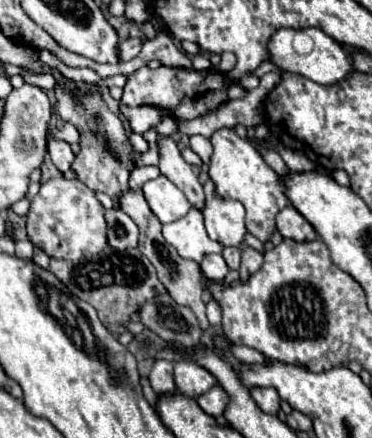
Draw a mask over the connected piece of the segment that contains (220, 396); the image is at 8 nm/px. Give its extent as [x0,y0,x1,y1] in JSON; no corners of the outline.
[196,384,230,416]

